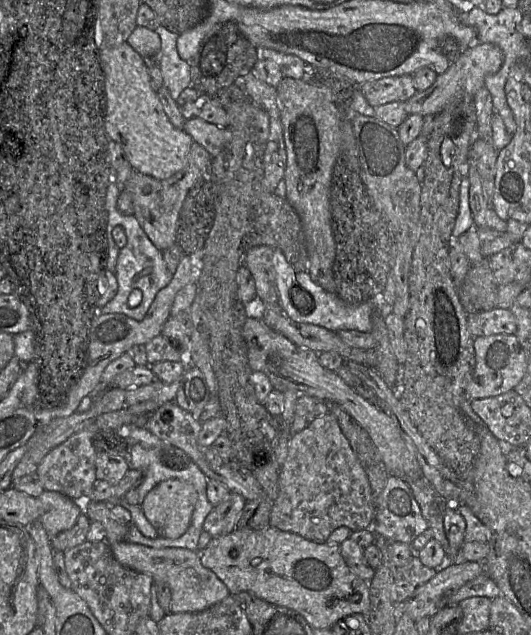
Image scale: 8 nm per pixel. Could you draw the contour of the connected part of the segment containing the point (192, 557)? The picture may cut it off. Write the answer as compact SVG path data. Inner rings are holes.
M128 541L110 547L115 559L124 567L151 576L154 583L168 584L172 594L171 613L201 612L230 595L227 586L216 574L202 565L199 552L185 548L157 549Z

